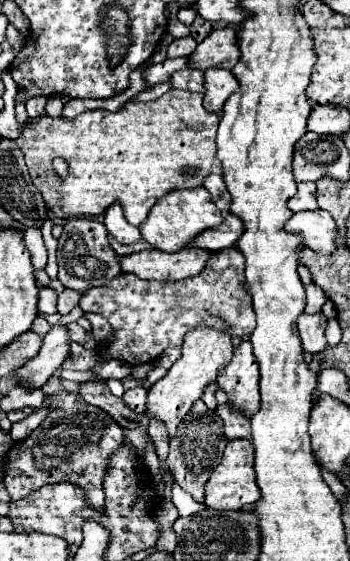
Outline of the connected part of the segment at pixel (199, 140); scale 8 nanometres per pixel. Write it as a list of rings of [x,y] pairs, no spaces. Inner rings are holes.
[[[168,90],[164,96],[152,102],[126,102],[120,110],[88,110],[76,118],[52,118],[40,116],[36,122],[26,124],[18,136],[18,148],[24,152],[28,172],[34,186],[42,192],[46,206],[58,216],[94,216],[102,214],[112,202],[120,202],[126,220],[132,226],[140,226],[150,208],[166,196],[170,190],[196,188],[202,186],[208,174],[222,176],[222,162],[216,158],[216,128],[220,124],[220,114],[206,112],[202,106],[200,92]],[[60,156],[70,164],[70,176],[60,180],[52,172],[52,160]]]

